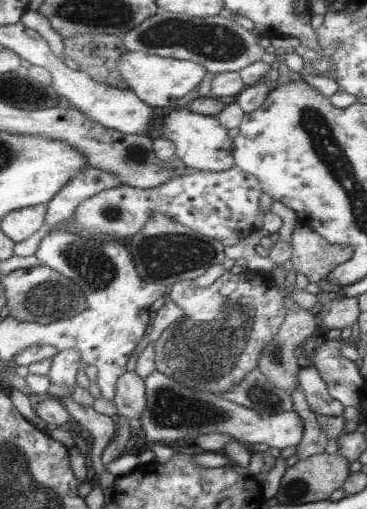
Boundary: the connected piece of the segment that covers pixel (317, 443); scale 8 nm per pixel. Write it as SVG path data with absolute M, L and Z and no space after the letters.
M294 386L290 393L293 407L292 409L300 416L303 421L303 432L301 440L292 450L297 454L298 460L324 453L324 447L328 443L329 437L321 430L315 413L308 407L304 393Z

